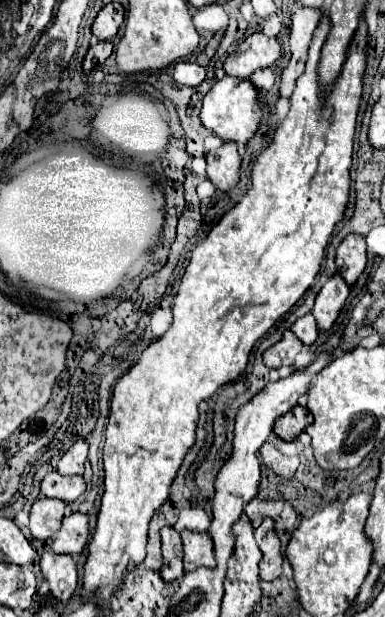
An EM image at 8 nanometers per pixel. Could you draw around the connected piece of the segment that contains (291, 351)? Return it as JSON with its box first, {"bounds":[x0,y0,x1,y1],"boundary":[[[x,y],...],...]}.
{"bounds":[263,331,303,369],"boundary":[[[285,331],[283,339],[279,343],[275,343],[273,347],[269,347],[263,353],[263,363],[269,369],[279,369],[279,367],[293,367],[295,363],[295,355],[303,349],[303,343],[297,339],[297,335],[293,331]]]}

